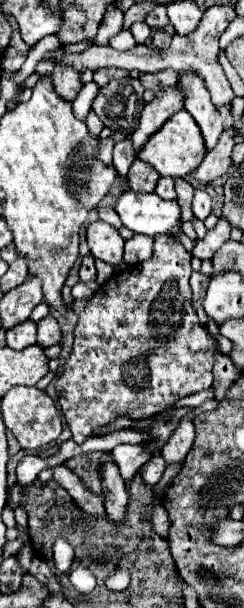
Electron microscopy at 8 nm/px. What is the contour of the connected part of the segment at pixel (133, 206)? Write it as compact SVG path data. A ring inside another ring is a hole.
M122 191L114 203L124 227L140 235L160 235L170 231L180 221L180 207L176 201L164 201L156 193Z

